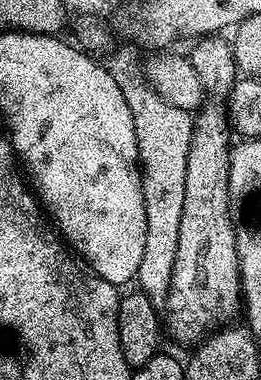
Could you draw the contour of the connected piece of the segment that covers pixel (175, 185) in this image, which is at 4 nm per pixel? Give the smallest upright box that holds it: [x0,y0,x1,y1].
[102,42,192,309]

